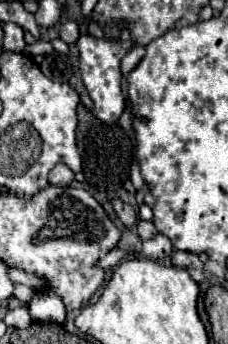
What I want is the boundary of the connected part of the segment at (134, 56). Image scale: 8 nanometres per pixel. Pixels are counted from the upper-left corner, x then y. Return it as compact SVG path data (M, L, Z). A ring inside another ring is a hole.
M135 46L131 49L121 61L121 71L124 75L129 74L135 66L141 61L141 58L145 55L144 46Z

